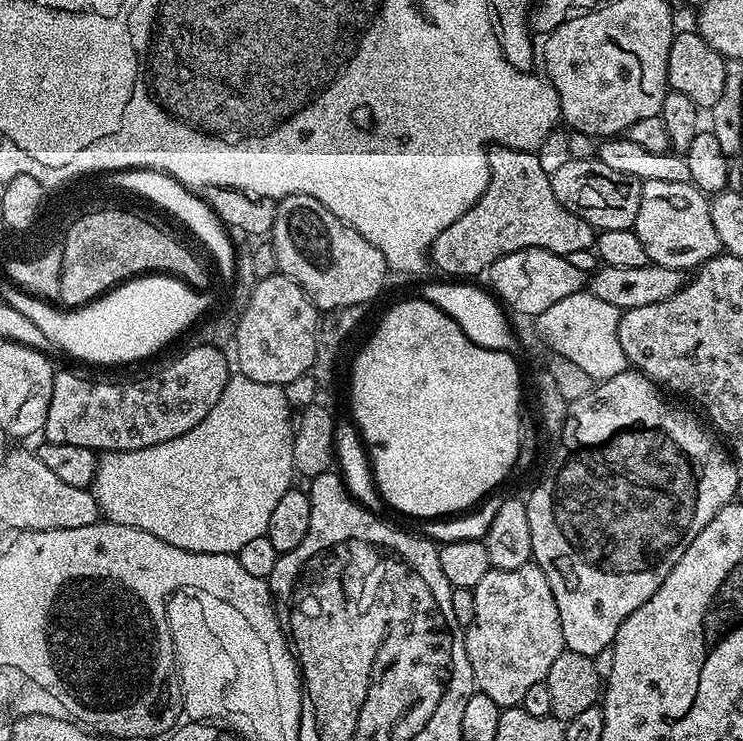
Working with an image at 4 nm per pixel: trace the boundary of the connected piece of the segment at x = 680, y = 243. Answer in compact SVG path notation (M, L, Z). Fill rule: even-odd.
M643 181L640 186L638 218L634 225L634 231L638 234L638 242L642 242L642 246L646 246L649 261L667 268L695 270L710 258L721 255L722 249L718 230L714 230L714 222L710 218L709 203L709 197L693 183Z

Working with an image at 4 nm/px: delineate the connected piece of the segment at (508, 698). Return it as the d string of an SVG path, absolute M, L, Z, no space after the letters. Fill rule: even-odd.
M532 562L518 570L493 568L488 572L474 590L474 622L470 622L465 631L464 645L470 658L472 676L476 679L476 688L486 694L486 698L494 698L502 710L523 705L526 690L547 681L550 666L554 666L554 658L566 650L562 638L562 622L558 618L558 602L554 602L546 574L542 574L542 570Z

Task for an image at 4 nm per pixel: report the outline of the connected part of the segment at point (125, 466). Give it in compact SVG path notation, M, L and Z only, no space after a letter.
M239 374L229 375L226 390L222 390L222 398L214 405L214 410L194 426L194 430L186 430L178 438L170 438L170 442L158 442L158 446L146 446L142 450L126 450L125 452L106 452L99 457L96 479L90 485L90 491L96 497L101 513L111 523L122 526L134 526L138 530L146 530L146 534L154 534L154 538L162 538L162 542L170 542L170 546L178 546L182 550L201 552L202 554L239 554L246 542L253 538L267 536L270 518L274 514L274 506L282 499L289 488L293 487L294 469L292 467L292 434L294 431L294 408L287 400L285 389L279 384L254 382L254 378L246 378Z

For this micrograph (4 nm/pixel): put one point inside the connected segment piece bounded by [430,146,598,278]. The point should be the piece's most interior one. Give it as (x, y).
(517, 210)

